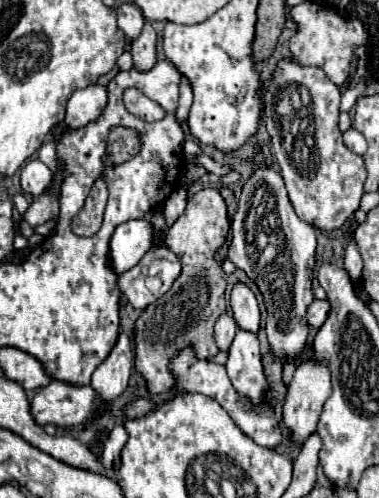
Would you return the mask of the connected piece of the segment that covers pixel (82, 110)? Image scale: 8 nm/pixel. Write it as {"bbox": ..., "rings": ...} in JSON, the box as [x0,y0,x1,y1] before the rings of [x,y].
{"bbox":[65,86,107,128],"rings":[[[87,86],[83,90],[75,90],[67,102],[65,124],[69,128],[83,128],[103,114],[107,106],[107,86]]]}

